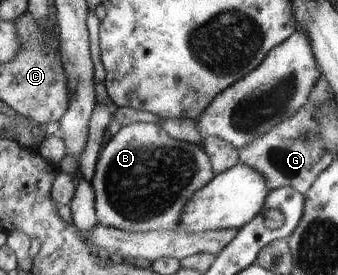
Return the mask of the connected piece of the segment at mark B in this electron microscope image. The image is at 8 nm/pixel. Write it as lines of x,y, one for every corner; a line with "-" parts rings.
134,122
123,126
101,148
95,176
90,181
94,190
94,205
97,220
103,226
121,228
127,232
159,231
175,229
180,223
183,208
193,198
199,188
203,188
214,178
213,161
206,149
199,144
191,144
174,137
157,123

